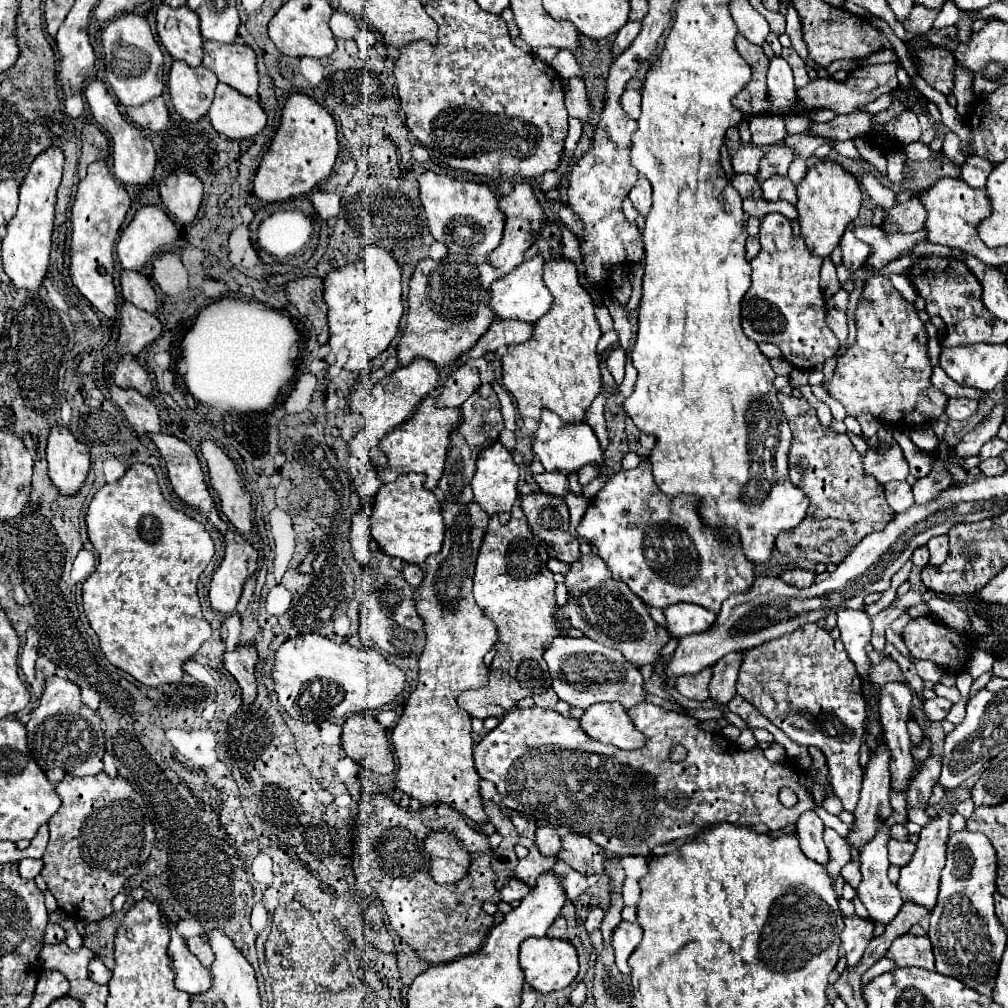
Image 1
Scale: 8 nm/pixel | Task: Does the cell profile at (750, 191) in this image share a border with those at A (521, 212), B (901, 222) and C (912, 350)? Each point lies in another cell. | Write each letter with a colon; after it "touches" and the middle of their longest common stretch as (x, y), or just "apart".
A: apart
B: apart
C: apart

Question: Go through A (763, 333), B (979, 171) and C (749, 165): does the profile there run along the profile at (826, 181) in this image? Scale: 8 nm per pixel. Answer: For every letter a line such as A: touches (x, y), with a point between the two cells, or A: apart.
A: touches (808, 248)
B: apart
C: apart

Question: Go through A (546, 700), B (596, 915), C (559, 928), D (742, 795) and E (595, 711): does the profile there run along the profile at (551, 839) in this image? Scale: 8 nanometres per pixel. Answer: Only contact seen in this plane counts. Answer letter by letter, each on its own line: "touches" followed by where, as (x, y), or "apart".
A: apart
B: apart
C: apart
D: touches (548, 824)
E: apart

